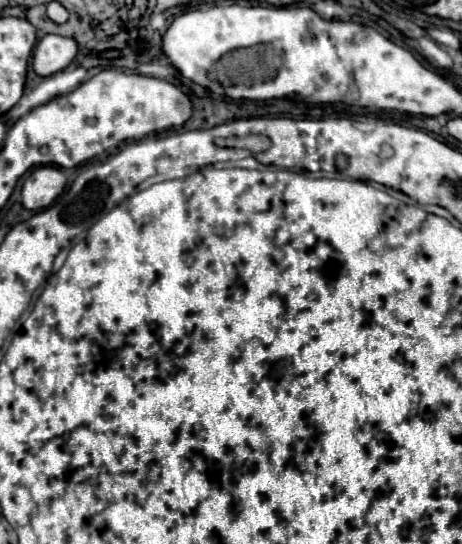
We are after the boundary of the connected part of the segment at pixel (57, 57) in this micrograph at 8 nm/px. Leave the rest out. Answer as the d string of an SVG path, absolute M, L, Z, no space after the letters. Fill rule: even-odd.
M48 34L44 36L34 50L32 68L38 76L50 76L68 68L78 54L78 42L68 36Z

